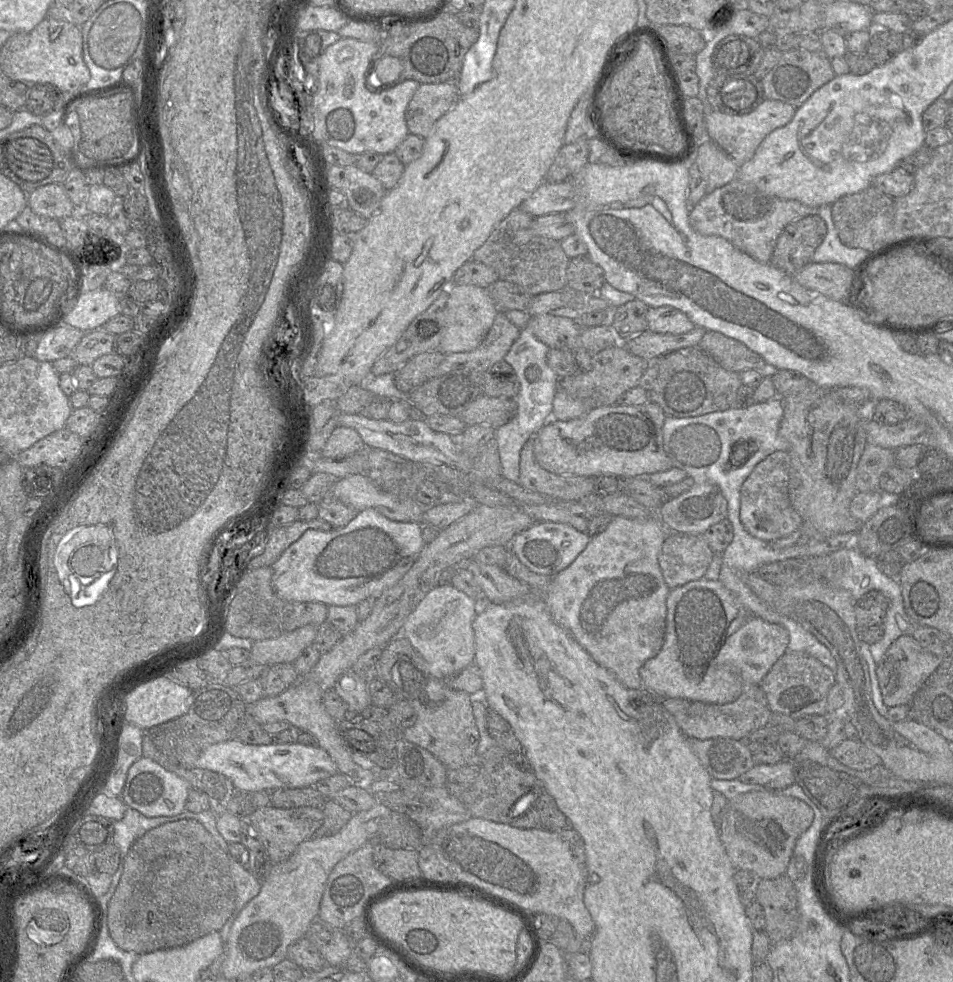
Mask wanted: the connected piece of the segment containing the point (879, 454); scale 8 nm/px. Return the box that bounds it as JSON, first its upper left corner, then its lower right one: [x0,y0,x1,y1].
[856,443,894,492]

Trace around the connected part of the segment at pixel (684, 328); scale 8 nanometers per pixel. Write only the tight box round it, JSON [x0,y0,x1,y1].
[646,307,696,334]

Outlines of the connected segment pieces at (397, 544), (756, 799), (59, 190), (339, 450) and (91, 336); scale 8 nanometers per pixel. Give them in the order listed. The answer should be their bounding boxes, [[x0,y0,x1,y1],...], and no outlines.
[[271,509,425,606],[718,789,813,879],[27,183,79,220],[319,426,365,459],[70,328,115,366]]

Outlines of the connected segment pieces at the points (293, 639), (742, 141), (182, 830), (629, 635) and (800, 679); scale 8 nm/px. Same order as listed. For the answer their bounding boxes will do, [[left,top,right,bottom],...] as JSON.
[[251,625,318,666],[705,99,796,167],[108,819,235,954],[542,516,670,689],[759,651,836,720]]

